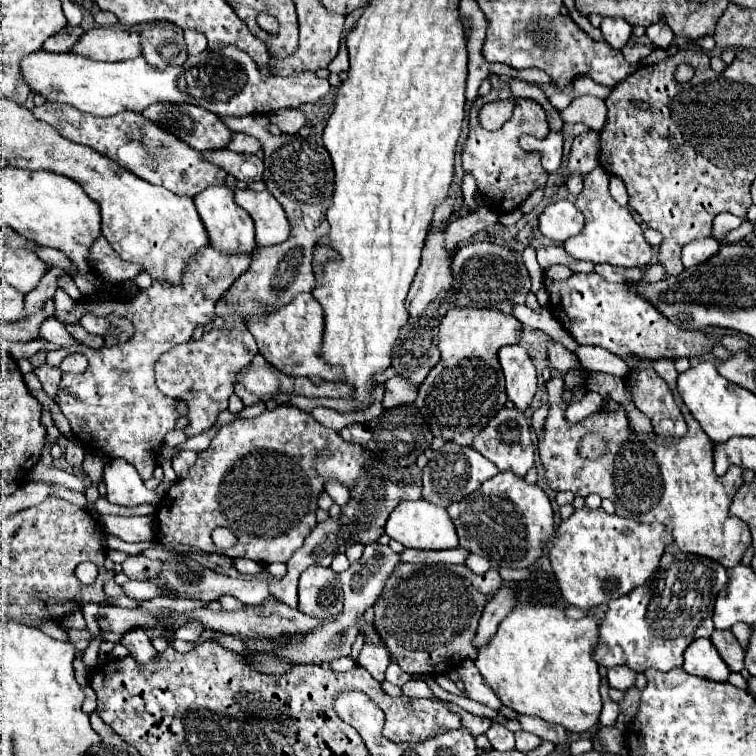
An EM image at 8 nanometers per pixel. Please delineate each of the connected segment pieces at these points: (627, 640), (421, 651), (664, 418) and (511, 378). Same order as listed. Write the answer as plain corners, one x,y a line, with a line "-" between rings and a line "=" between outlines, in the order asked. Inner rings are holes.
663,555
659,569
649,577
649,583
633,589
629,595
609,601
605,619
599,625
599,645
595,661
605,667
627,665
633,671
671,671
683,665
683,653
697,637
709,637
713,627
713,603
727,583
727,569
699,555
=
401,563
393,569
381,597
373,605
373,627
405,673
449,673
461,661
477,657
477,649
471,645
477,621
501,583
495,569
489,569
485,575
475,575
465,565
=
633,355
635,365
629,367
635,373
635,383
631,387
633,403
639,411
643,411
651,423
653,431
659,437
685,437
687,425
679,407
673,401
673,395
667,383
655,373
653,363
645,357
=
521,345
501,347
499,361
505,375
507,397
515,403
519,411
525,411
531,405
531,399
537,389
535,365
531,363
527,351

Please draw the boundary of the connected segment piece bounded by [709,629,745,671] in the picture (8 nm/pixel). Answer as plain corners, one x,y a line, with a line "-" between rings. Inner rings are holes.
715,629
709,639
711,639
711,643
719,651
721,659
725,661
725,665
731,671
741,671
743,669
745,651
743,651
743,647
739,645
739,641
735,639
735,635
731,631
719,631
719,629

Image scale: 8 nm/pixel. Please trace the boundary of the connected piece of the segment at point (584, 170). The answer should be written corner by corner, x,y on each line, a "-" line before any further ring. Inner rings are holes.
587,131
587,133
579,133
573,139
573,147
571,147
571,155
567,161
567,169
563,171
563,183
567,183
569,175
579,173
581,177
589,175
595,167
599,167
599,131

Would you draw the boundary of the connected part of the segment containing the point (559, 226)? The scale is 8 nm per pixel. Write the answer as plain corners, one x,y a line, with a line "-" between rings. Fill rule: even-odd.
567,199
547,205
539,215
539,231
555,243
565,243
569,237
581,233
583,223
583,215

